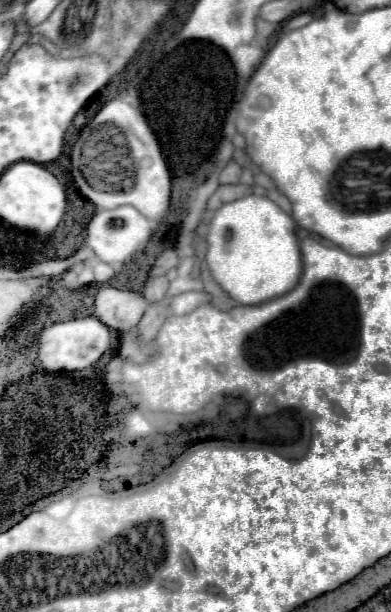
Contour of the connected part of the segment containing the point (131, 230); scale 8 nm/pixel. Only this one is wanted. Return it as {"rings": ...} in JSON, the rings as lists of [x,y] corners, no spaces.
{"rings":[[[95,206],[95,214],[91,218],[91,222],[89,222],[85,244],[95,252],[95,256],[101,262],[107,262],[107,264],[123,264],[131,256],[143,252],[143,248],[149,242],[151,234],[153,234],[151,220],[147,220],[133,206],[121,206],[121,208],[115,208],[115,210],[99,210]]]}

